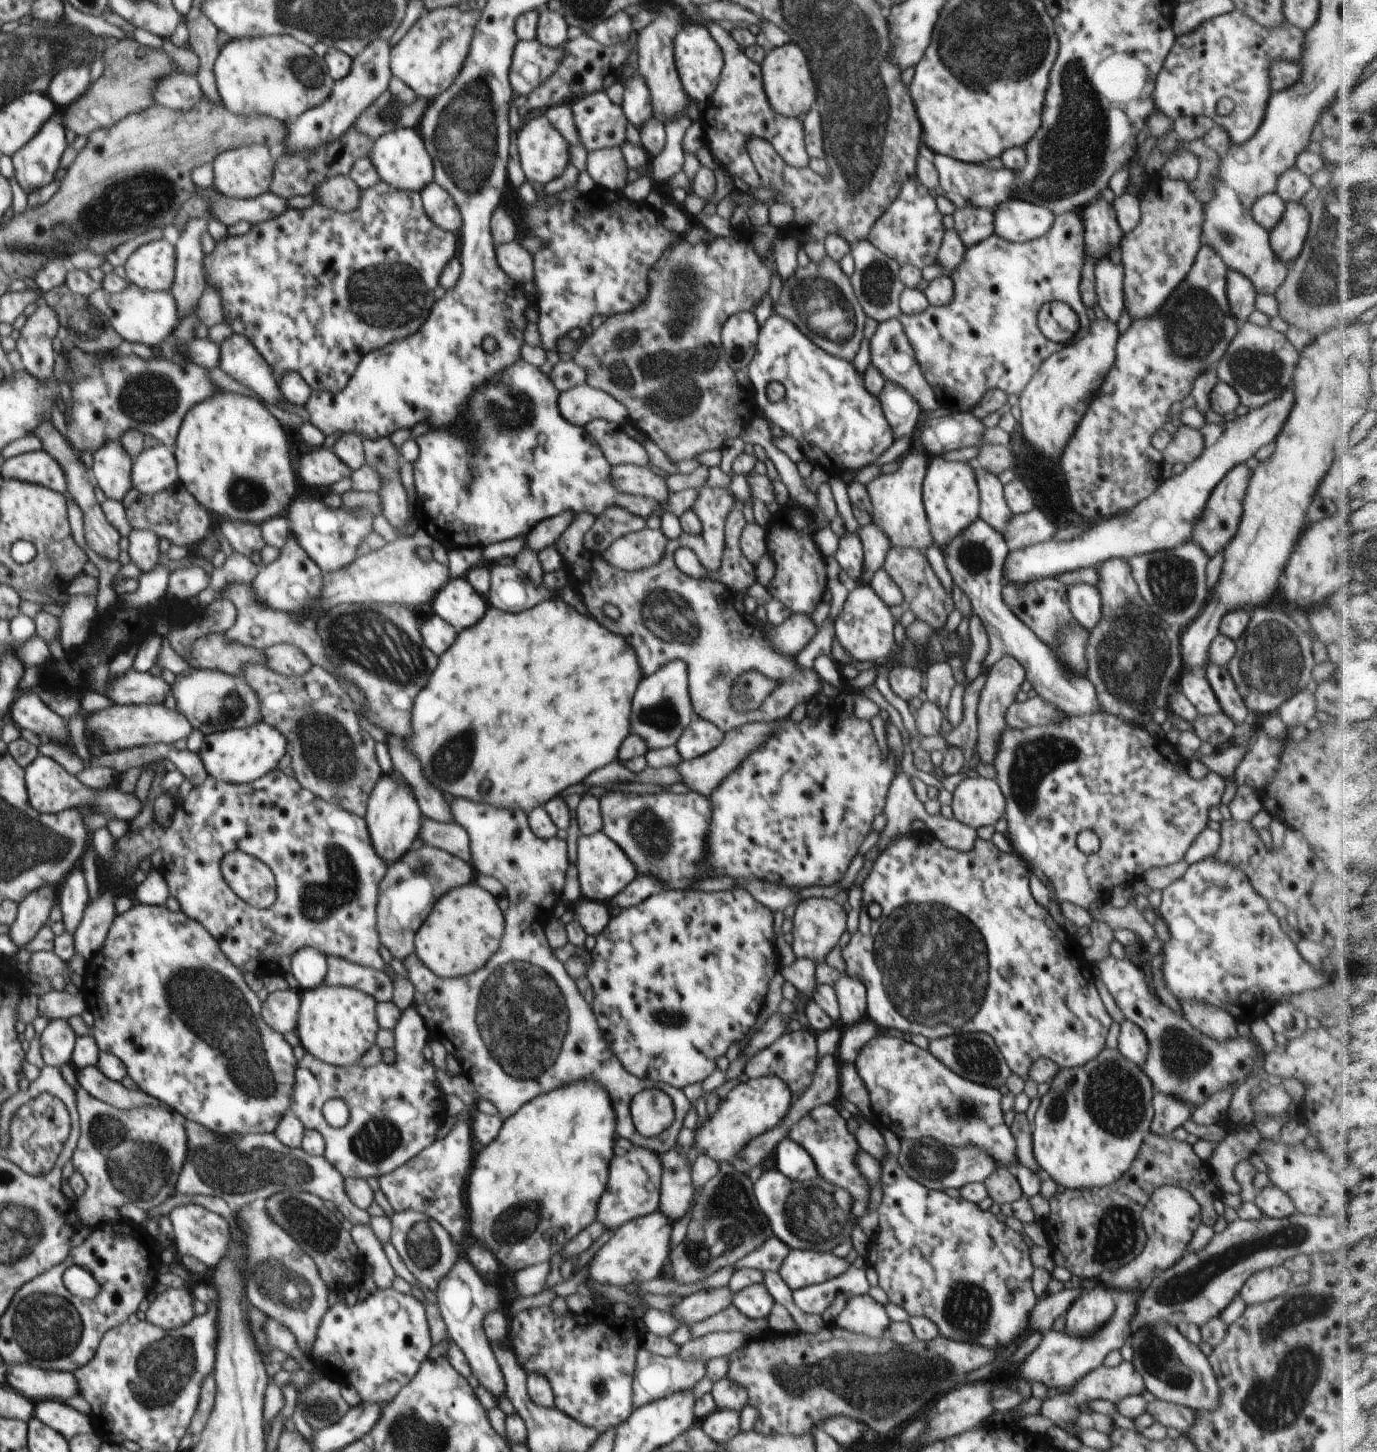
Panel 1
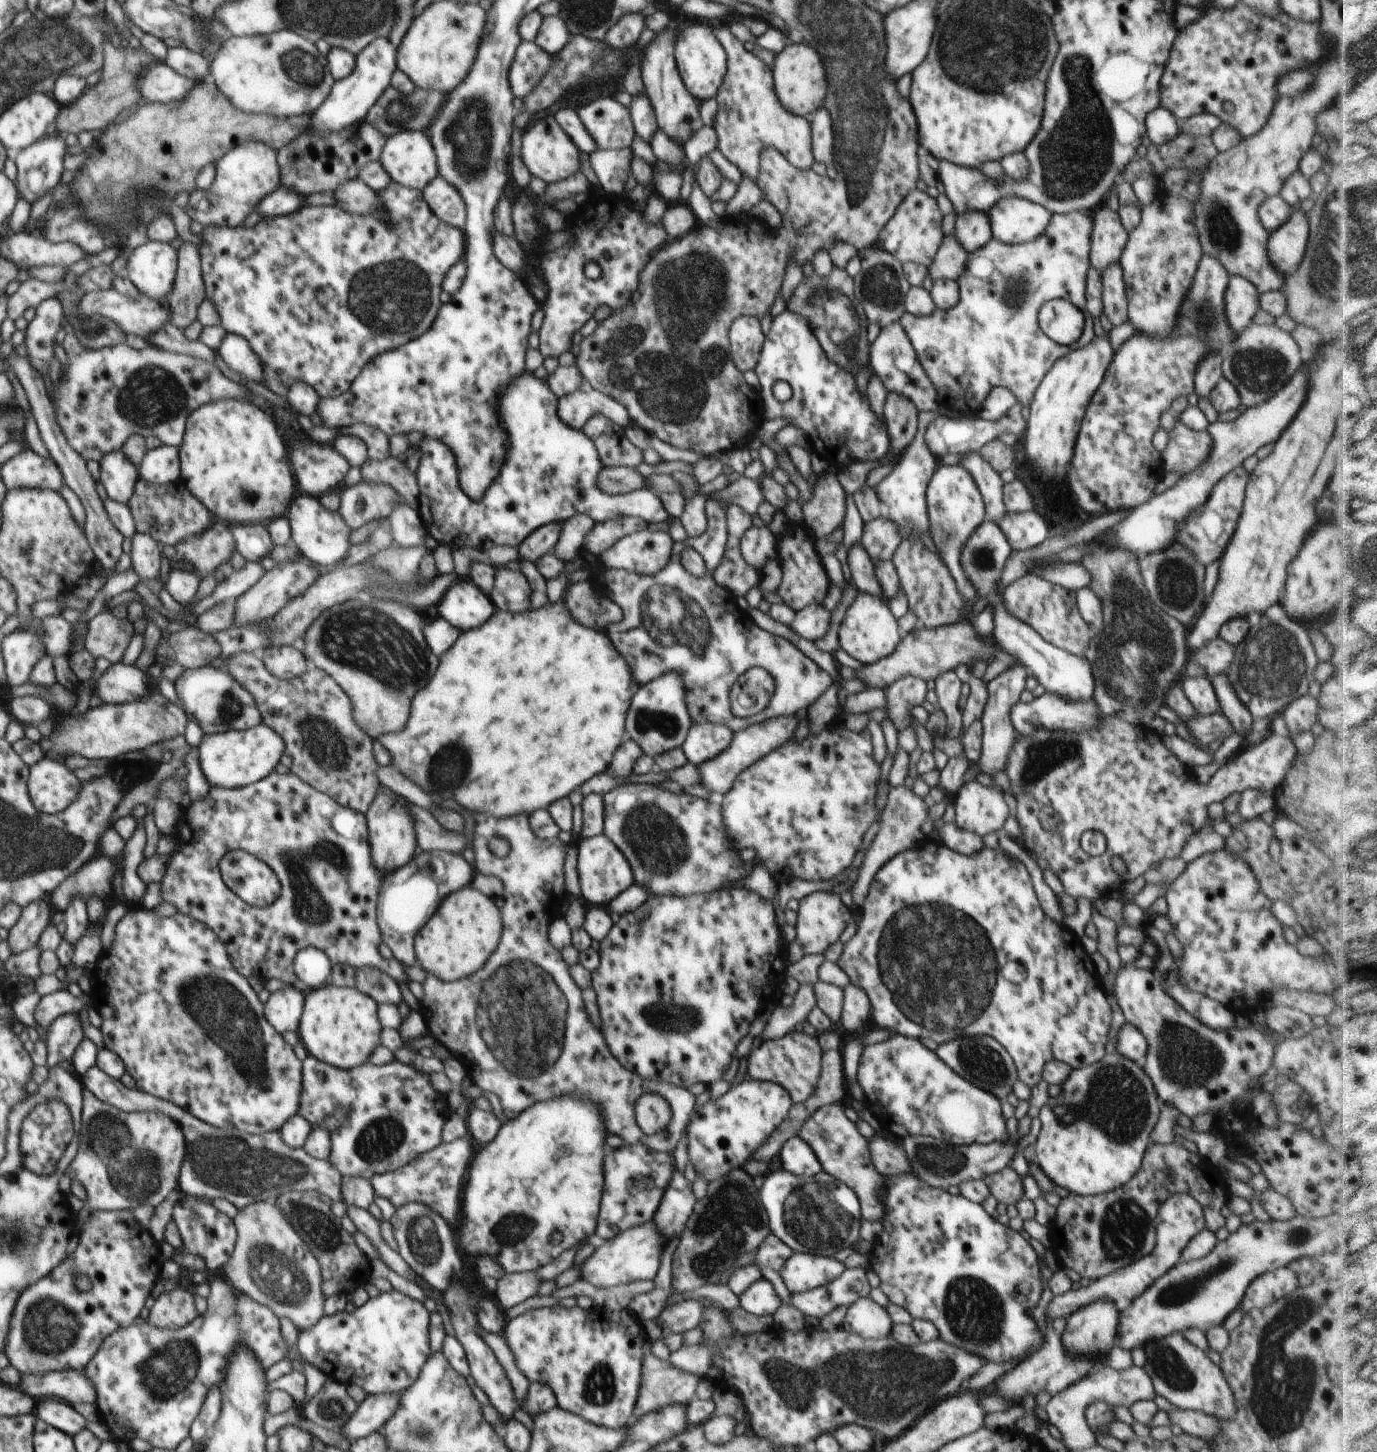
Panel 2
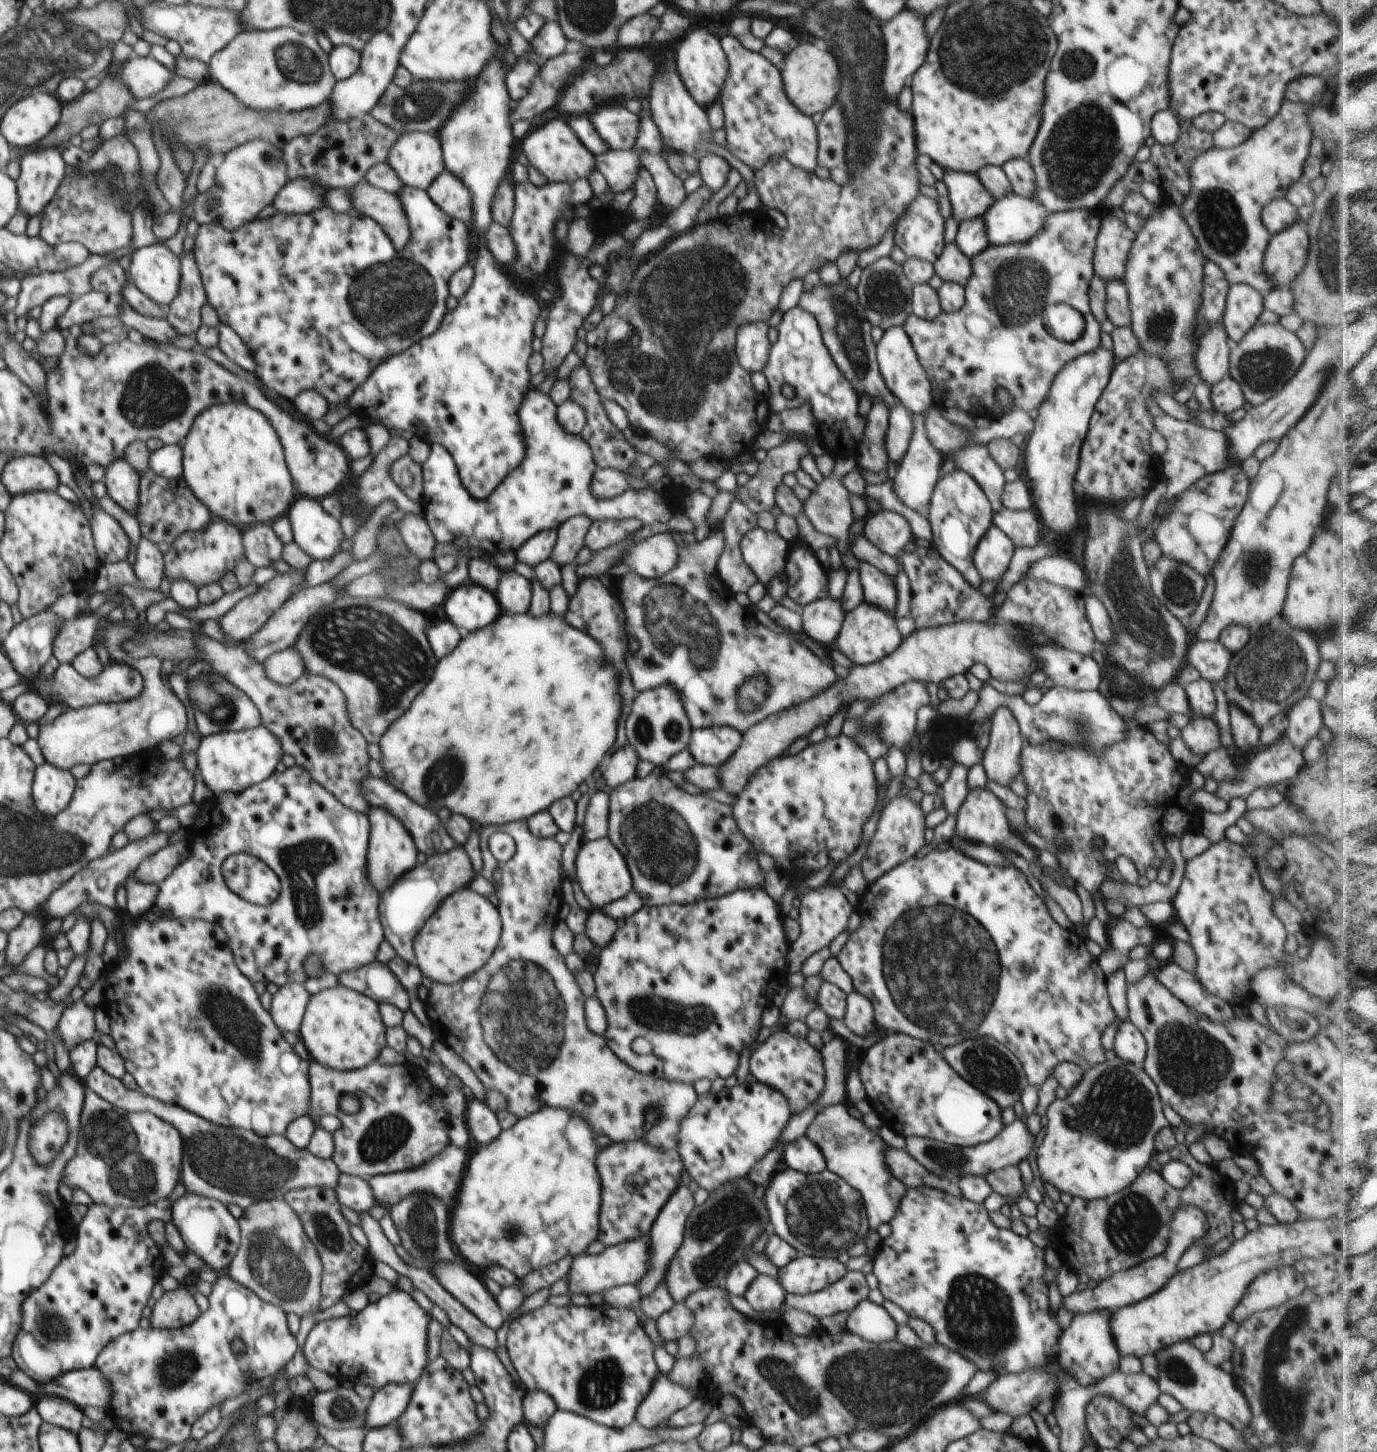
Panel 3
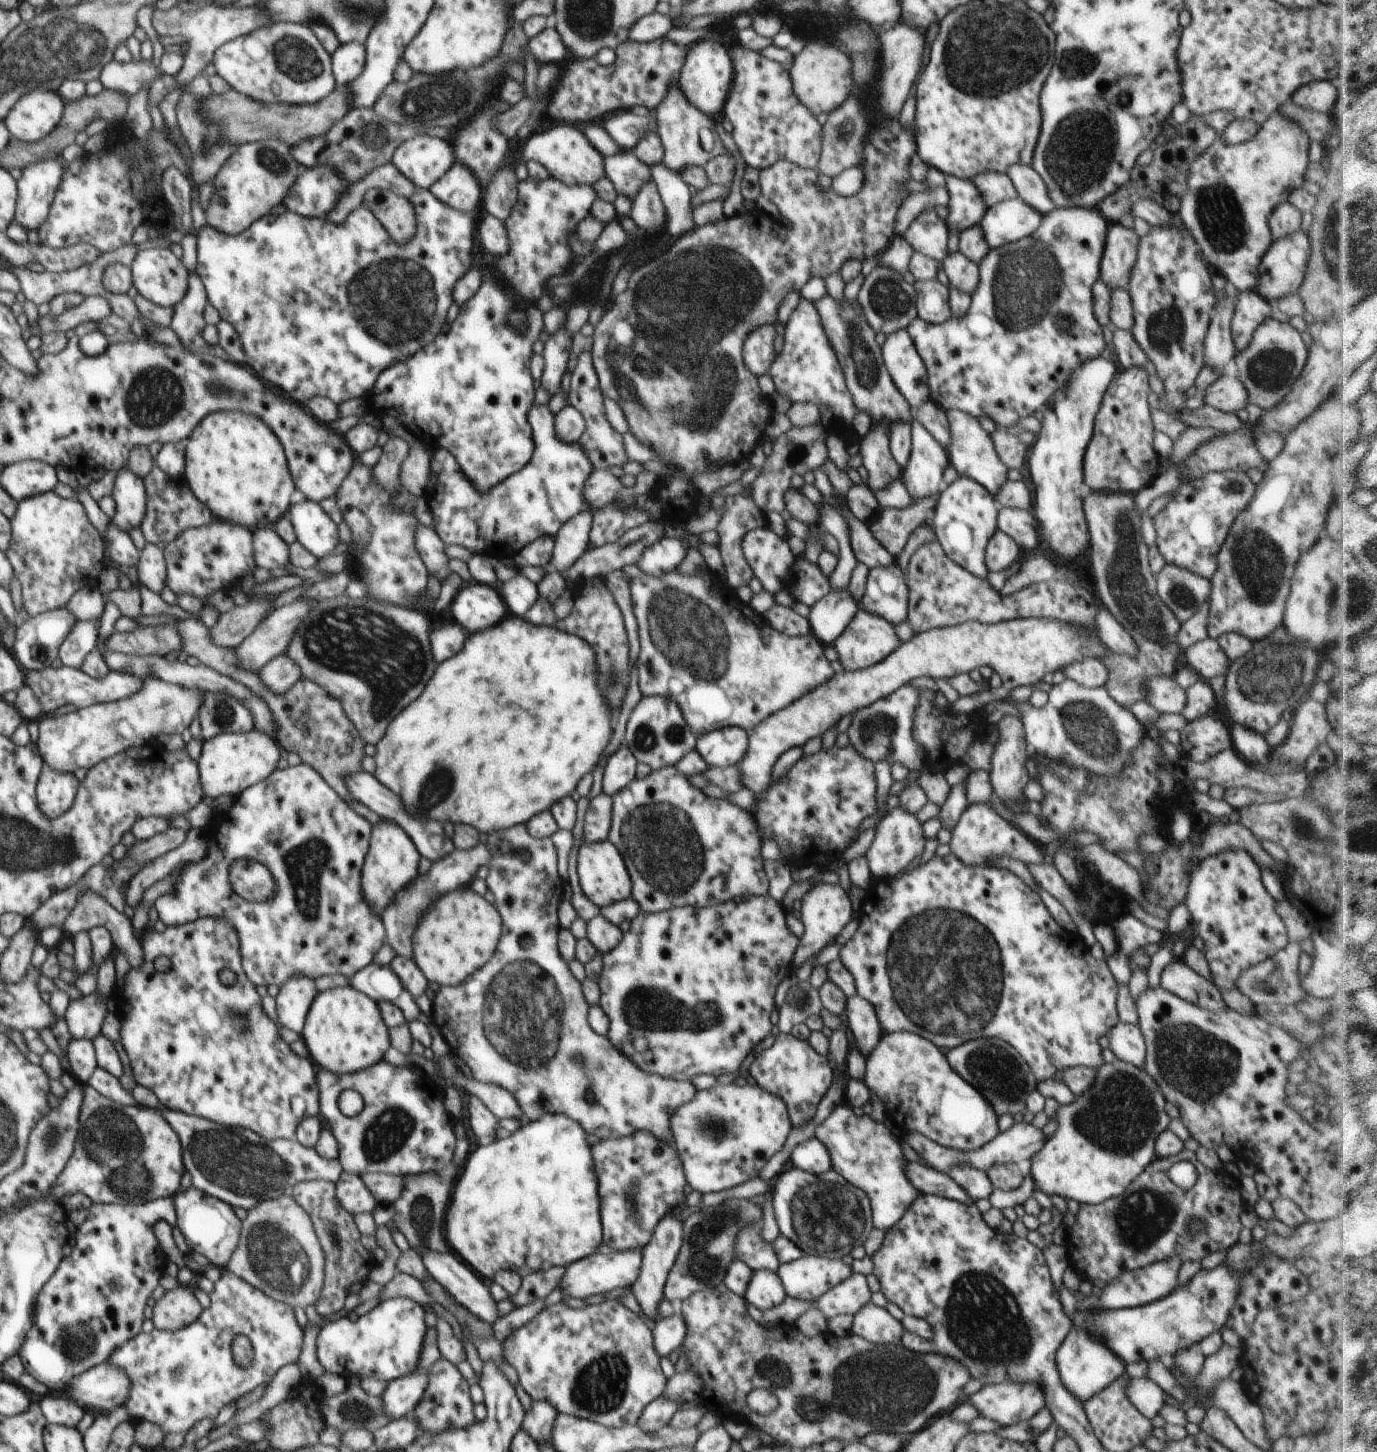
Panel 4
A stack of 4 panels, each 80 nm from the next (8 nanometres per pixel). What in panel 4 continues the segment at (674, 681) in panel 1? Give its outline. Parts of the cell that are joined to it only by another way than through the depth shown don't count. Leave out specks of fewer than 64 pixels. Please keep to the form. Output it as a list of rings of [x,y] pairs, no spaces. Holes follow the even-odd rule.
[[[655,695],[643,696],[636,708],[630,714],[630,720],[626,724],[625,746],[632,752],[637,763],[650,766],[651,771],[660,768],[674,767],[682,756],[688,754],[696,747],[696,736],[682,715],[678,702],[669,697]]]

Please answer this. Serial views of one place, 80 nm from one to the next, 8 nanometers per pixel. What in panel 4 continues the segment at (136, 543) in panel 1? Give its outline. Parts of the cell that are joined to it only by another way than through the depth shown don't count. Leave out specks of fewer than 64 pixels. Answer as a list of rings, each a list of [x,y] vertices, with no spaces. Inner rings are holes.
[[[147,543],[140,551],[137,567],[132,571],[148,590],[160,595],[167,586],[167,568],[163,551],[157,545]]]

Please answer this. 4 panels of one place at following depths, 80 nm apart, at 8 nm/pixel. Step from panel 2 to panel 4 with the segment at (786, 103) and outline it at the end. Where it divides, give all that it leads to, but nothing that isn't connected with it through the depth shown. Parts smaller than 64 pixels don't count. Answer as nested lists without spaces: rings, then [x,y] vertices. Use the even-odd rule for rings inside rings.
[[[818,42],[805,45],[802,51],[794,56],[792,67],[788,72],[794,96],[815,117],[822,112],[829,114],[847,100],[848,94],[852,92],[852,64],[850,62],[852,62],[850,56],[836,49],[836,46],[822,46]]]

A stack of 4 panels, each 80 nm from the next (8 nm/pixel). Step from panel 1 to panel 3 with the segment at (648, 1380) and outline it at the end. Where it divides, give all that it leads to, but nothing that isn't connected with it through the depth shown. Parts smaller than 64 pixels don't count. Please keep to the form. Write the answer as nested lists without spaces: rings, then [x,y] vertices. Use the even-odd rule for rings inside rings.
[[[658,1372],[658,1378],[652,1382],[650,1392],[646,1399],[636,1410],[635,1419],[646,1429],[657,1428],[662,1423],[668,1422],[670,1416],[692,1403],[694,1396],[690,1390],[674,1384],[668,1373]]]

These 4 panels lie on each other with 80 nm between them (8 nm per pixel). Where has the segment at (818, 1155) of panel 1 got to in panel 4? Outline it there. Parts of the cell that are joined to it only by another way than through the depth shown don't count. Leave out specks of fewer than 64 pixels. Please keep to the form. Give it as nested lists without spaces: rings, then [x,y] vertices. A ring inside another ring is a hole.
[[[848,1104],[837,1105],[830,1115],[815,1129],[814,1138],[820,1140],[828,1154],[830,1154],[830,1162],[832,1169],[838,1172],[844,1180],[848,1181],[855,1187],[862,1189],[866,1196],[870,1199],[870,1208],[872,1212],[873,1228],[886,1232],[894,1227],[894,1224],[902,1218],[902,1214],[906,1212],[906,1208],[910,1208],[910,1204],[921,1194],[912,1184],[910,1180],[906,1180],[906,1162],[903,1154],[902,1146],[898,1142],[899,1138],[894,1136],[885,1124],[872,1120],[871,1116],[856,1116],[853,1108]]]

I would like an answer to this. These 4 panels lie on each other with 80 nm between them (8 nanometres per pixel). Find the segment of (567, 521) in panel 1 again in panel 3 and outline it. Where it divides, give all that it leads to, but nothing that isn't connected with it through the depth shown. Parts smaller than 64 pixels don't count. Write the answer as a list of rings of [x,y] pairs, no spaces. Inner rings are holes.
[[[542,530],[534,534],[532,538],[526,540],[518,550],[516,550],[516,559],[529,566],[537,566],[540,562],[551,558],[555,543],[557,540],[557,530]]]

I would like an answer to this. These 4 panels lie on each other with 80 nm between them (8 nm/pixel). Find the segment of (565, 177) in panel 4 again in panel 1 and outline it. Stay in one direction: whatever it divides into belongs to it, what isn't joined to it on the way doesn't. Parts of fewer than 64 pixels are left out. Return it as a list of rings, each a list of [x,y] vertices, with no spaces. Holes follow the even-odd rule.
[[[538,116],[538,118],[522,123],[517,134],[518,155],[522,170],[526,174],[526,181],[531,184],[538,182],[546,186],[566,170],[570,162],[569,143],[558,134],[558,130],[548,122],[546,116]]]

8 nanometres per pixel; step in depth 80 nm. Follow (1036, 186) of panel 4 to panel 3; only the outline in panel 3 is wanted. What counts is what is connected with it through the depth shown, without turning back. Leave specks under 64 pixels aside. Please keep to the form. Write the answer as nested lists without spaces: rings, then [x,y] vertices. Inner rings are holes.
[[[1012,158],[1002,164],[1002,170],[1011,184],[1011,191],[1022,198],[1036,196],[1036,176],[1027,159]]]

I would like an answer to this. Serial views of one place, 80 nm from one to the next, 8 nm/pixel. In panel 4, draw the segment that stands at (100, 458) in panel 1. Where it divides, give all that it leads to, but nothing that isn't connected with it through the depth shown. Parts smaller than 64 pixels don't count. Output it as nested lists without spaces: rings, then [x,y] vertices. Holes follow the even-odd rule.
[[[126,465],[116,470],[111,496],[116,503],[116,514],[111,522],[126,533],[142,524],[144,514],[146,514],[144,482]]]

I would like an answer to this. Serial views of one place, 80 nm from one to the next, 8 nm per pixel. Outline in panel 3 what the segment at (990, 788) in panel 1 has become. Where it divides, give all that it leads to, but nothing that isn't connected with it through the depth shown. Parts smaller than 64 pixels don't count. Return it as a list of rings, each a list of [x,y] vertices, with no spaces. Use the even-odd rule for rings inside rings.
[[[988,788],[969,790],[966,800],[962,802],[956,816],[955,834],[964,842],[974,844],[988,844],[988,846],[1002,846],[1006,850],[1012,850],[1029,862],[1040,865],[1039,851],[1017,835],[1006,818],[1006,805],[1004,805]]]

